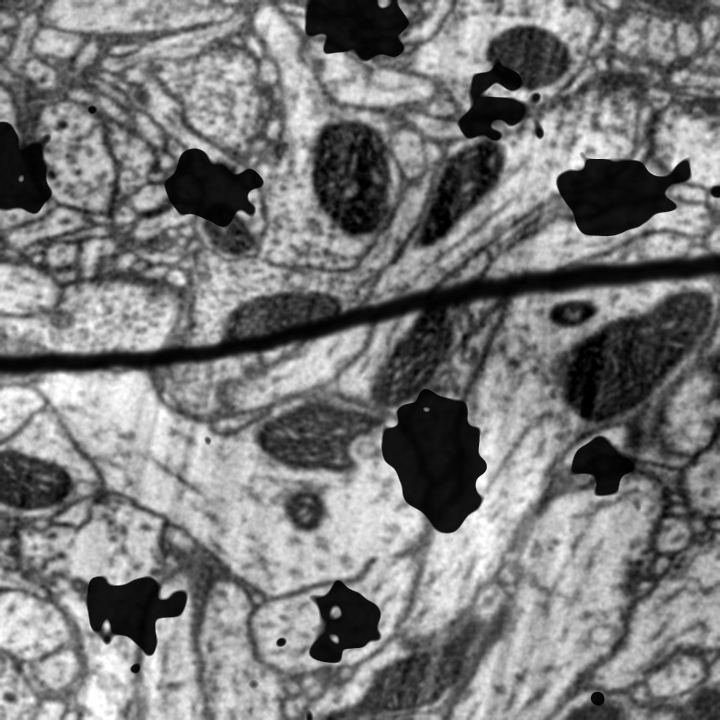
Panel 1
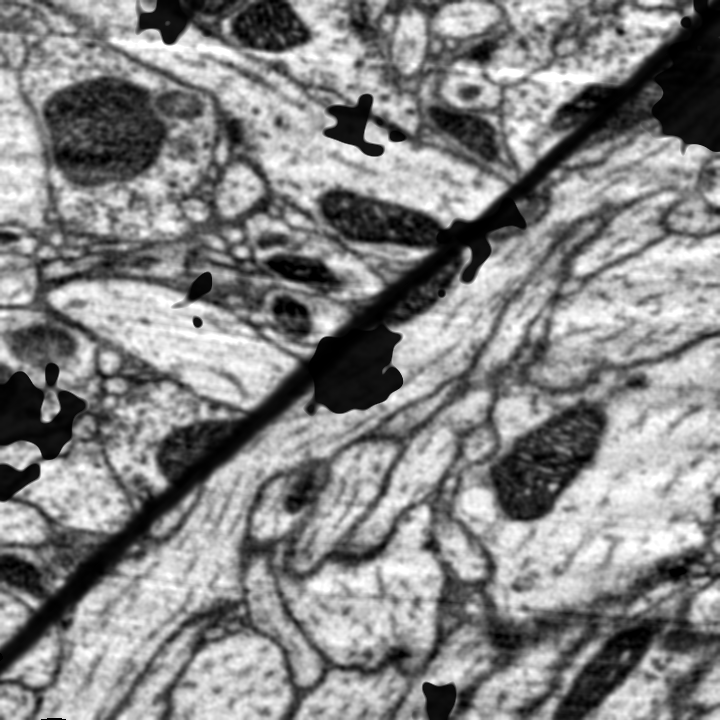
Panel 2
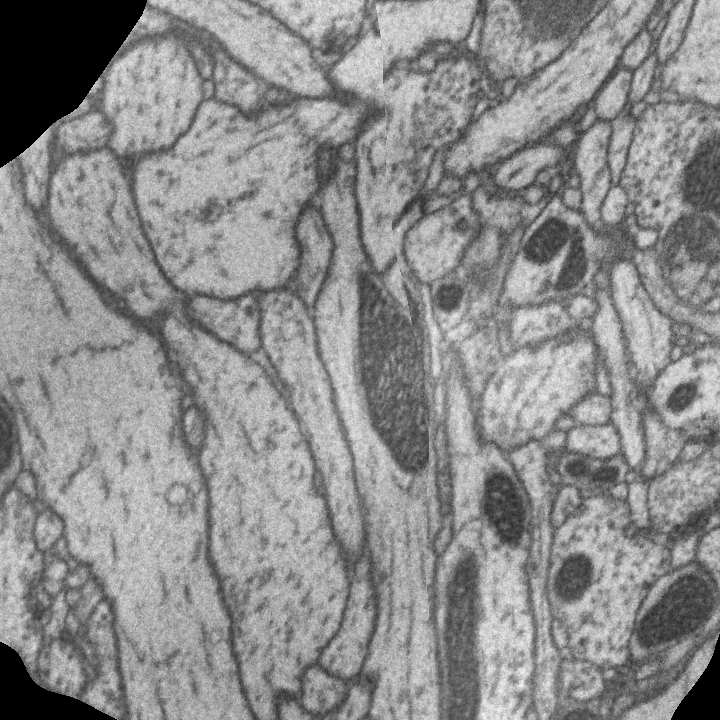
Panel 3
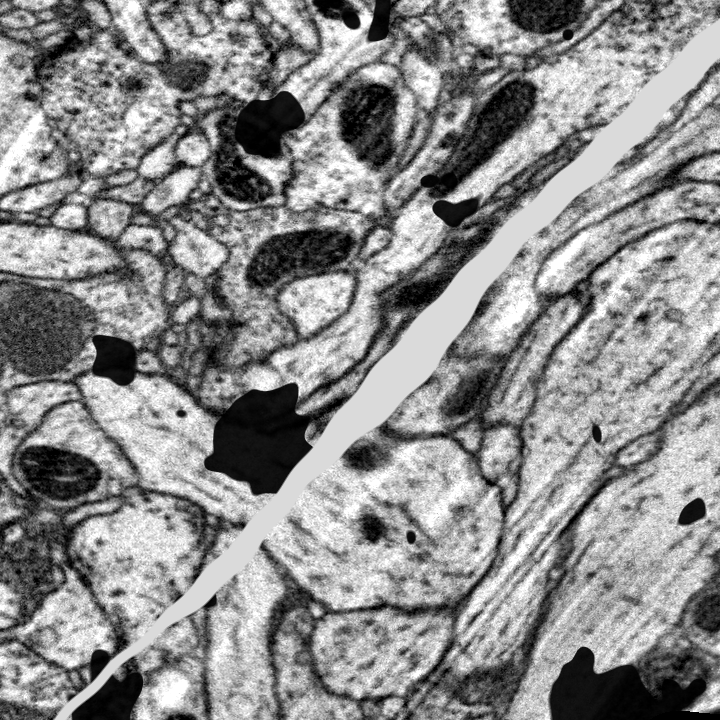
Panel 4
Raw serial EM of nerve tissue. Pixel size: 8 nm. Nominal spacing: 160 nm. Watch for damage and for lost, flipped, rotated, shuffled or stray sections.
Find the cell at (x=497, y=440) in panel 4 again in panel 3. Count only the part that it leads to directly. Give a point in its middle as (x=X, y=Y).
(x=236, y=322)

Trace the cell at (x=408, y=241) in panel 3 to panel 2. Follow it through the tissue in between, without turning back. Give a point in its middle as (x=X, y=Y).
(x=309, y=321)

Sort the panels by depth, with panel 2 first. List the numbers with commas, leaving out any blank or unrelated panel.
2, 3, 4, 1

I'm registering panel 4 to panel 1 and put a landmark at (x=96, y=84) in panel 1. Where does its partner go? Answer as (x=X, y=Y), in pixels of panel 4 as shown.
(x=97, y=39)

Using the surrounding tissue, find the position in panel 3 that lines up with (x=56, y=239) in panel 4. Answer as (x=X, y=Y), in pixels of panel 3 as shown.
(x=625, y=43)

